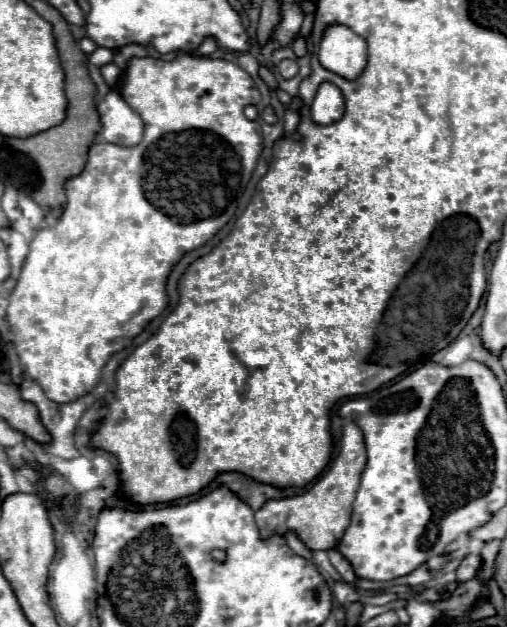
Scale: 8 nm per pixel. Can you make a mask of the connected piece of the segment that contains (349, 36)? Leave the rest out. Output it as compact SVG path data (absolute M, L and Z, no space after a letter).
M329 26L321 40L319 62L323 68L341 74L341 78L357 78L367 62L365 40L347 26Z

